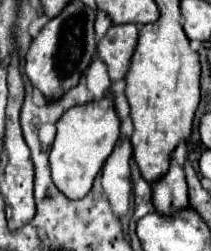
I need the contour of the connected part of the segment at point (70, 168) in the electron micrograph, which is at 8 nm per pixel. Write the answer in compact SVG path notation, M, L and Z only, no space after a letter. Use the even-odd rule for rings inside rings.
M110 90L106 96L92 100L82 106L74 106L62 114L56 128L56 140L50 152L50 168L52 180L56 188L68 198L84 198L86 192L92 188L92 182L100 168L104 166L106 158L112 154L118 136L120 136L120 118L116 112L114 92Z

